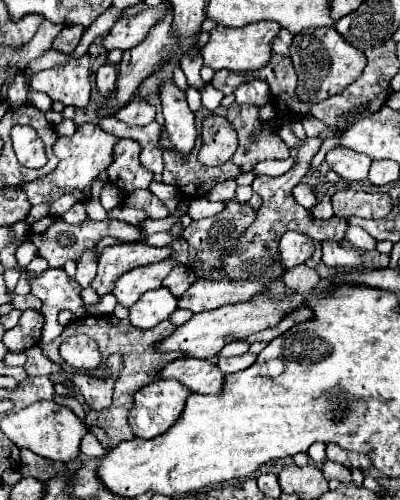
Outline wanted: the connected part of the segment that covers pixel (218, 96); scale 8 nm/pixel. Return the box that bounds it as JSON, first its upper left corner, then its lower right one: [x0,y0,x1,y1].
[201,84,223,112]

